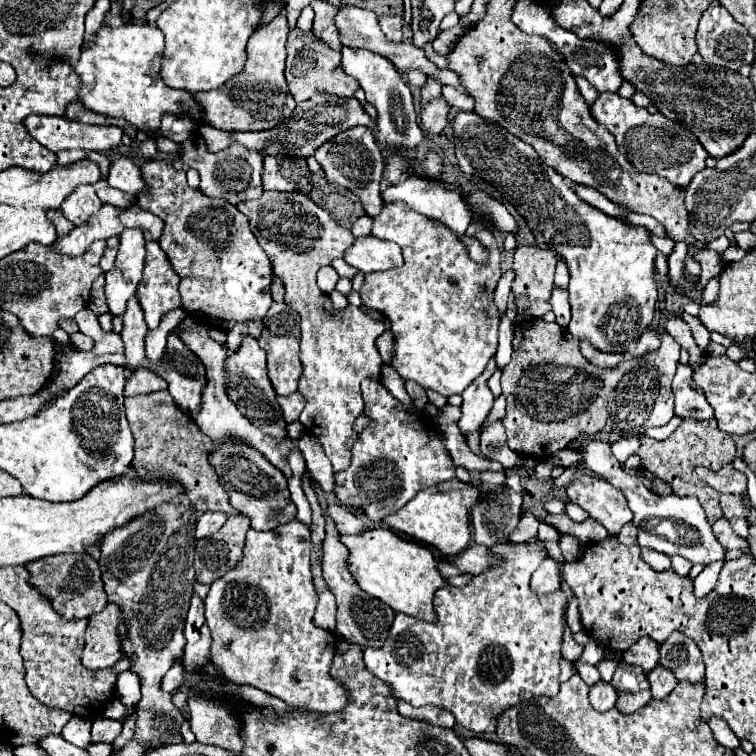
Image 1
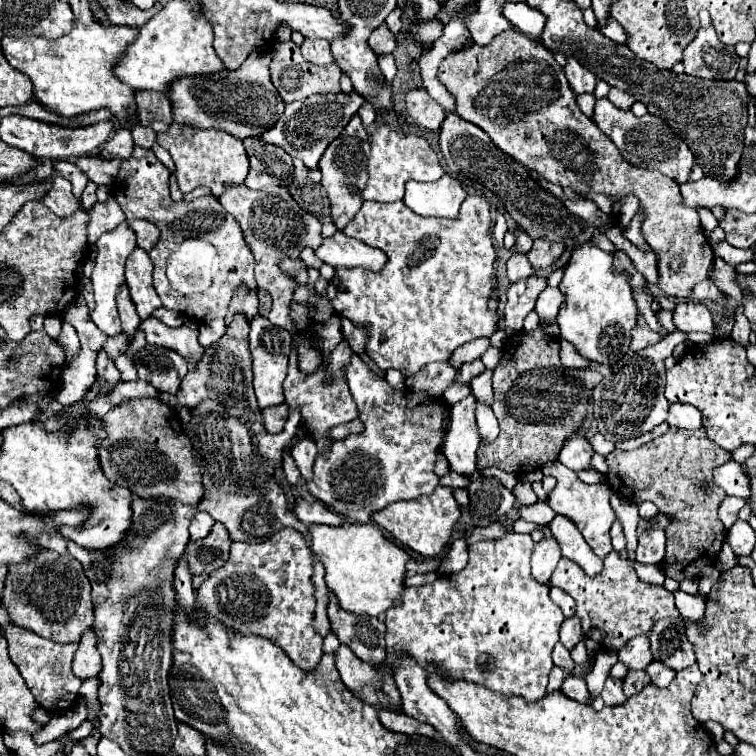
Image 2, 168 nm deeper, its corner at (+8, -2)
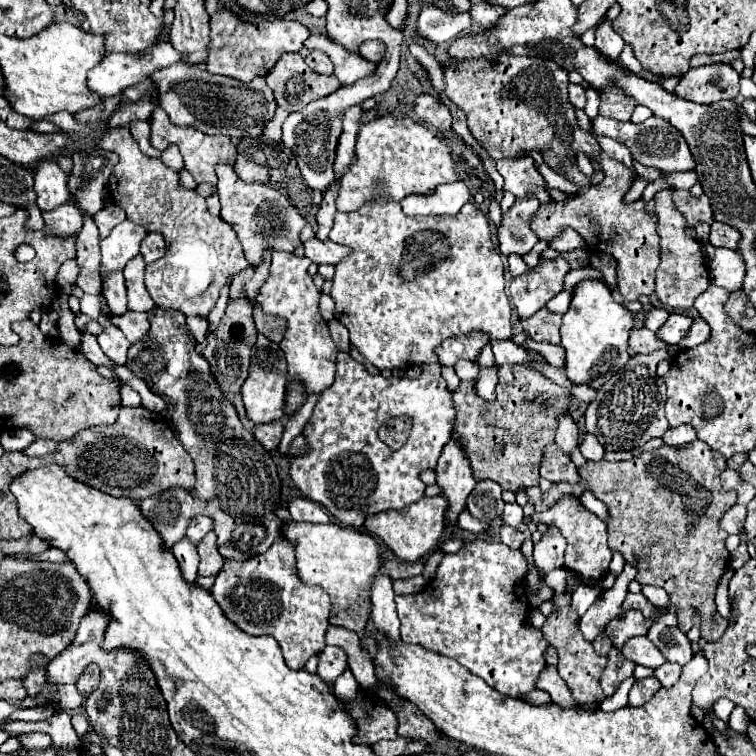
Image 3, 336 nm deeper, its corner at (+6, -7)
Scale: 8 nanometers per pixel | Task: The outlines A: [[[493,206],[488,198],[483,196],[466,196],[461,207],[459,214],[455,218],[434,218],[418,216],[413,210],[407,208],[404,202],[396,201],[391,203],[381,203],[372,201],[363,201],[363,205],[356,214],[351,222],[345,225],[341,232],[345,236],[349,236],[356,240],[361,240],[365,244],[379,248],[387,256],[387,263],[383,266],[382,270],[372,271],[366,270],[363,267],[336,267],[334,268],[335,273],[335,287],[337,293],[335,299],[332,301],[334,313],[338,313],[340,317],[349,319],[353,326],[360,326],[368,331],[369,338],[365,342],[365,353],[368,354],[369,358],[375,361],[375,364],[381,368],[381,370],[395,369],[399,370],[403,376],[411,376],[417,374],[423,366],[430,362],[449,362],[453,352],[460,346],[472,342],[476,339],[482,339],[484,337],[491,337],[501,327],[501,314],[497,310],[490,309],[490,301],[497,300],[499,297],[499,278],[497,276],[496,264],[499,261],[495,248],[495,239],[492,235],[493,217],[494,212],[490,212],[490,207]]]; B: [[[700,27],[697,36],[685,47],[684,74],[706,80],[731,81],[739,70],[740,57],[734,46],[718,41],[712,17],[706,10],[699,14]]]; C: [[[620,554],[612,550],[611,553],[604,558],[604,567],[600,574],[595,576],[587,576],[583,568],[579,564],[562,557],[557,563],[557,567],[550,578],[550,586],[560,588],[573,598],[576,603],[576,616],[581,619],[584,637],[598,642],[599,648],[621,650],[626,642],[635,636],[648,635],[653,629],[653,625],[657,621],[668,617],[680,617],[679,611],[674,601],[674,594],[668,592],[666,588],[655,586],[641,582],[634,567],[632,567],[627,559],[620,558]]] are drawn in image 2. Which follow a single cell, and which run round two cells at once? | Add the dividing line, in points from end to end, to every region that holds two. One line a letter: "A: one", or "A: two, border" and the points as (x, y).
A: one
B: one
C: one

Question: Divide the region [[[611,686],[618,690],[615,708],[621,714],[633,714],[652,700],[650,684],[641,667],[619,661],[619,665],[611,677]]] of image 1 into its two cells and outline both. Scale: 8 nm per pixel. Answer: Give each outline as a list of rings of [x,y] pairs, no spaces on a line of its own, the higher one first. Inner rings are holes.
[[[619,661],[619,665],[613,676],[611,677],[611,686],[615,690],[623,692],[639,692],[641,690],[650,689],[649,681],[645,672],[642,672],[641,667],[626,664],[624,661]]]
[[[650,689],[634,693],[618,691],[618,699],[615,708],[617,708],[621,714],[629,715],[649,704],[650,700],[652,700]]]

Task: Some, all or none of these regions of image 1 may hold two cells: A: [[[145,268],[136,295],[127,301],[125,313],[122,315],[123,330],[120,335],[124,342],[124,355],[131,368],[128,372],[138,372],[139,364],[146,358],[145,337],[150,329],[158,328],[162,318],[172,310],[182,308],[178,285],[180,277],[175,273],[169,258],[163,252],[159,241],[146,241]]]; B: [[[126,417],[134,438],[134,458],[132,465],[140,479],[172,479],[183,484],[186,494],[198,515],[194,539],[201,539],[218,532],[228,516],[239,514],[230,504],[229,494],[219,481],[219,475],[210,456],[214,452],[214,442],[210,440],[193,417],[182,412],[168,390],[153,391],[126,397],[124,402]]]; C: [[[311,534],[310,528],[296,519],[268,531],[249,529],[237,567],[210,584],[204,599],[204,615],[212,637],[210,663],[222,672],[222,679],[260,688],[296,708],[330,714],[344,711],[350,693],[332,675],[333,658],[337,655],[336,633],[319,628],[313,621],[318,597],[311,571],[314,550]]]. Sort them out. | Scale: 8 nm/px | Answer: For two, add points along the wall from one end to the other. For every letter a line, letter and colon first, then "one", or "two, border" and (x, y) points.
A: two, border (136, 295), (143, 312), (144, 321), (150, 328)
B: two, border (199, 514), (206, 510), (216, 510), (228, 515)
C: one

